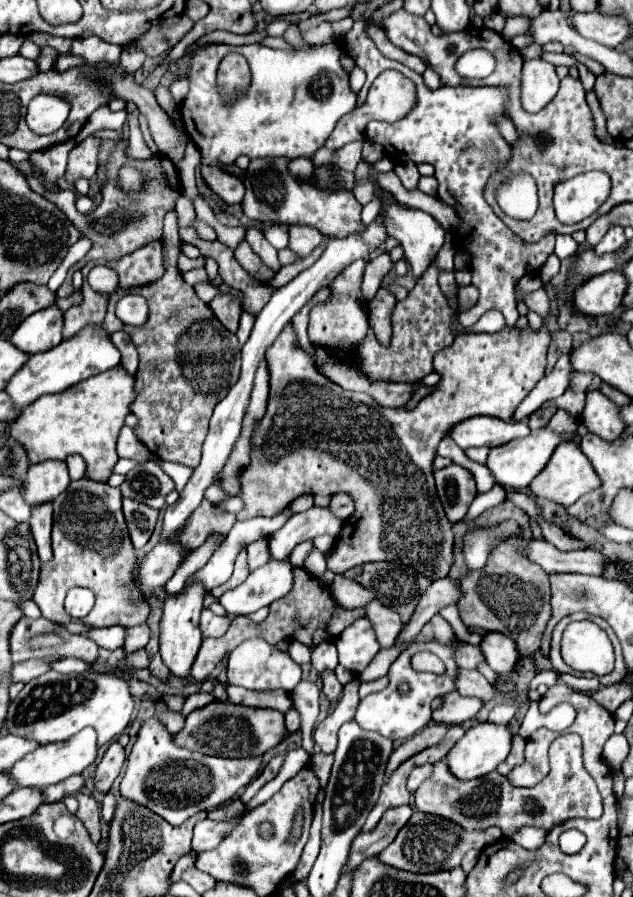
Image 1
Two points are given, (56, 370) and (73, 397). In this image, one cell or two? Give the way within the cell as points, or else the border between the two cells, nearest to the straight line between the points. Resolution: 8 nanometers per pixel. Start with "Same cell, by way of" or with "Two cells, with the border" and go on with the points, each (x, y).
Two cells, with the border (20, 413), (26, 407), (29, 407), (29, 404), (40, 399), (41, 396), (64, 392), (67, 388), (95, 376)

